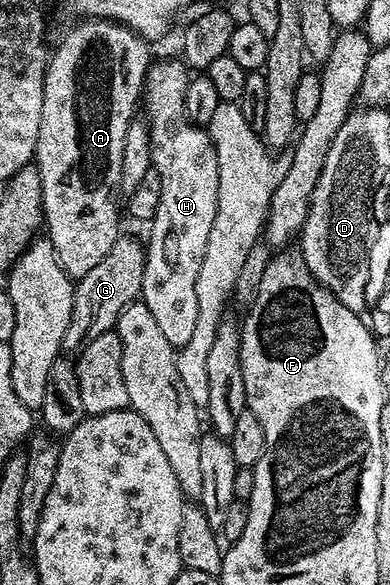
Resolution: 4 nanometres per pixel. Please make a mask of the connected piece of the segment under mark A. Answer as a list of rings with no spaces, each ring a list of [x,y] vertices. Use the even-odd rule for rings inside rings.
[[[81,19],[78,25],[73,25],[61,37],[57,50],[52,50],[47,61],[45,70],[45,86],[43,87],[43,115],[39,119],[39,139],[37,140],[37,151],[35,154],[35,168],[41,176],[41,212],[43,214],[43,225],[49,233],[47,240],[55,247],[55,255],[63,267],[63,271],[71,279],[78,279],[87,275],[91,267],[98,266],[107,256],[119,236],[117,230],[117,197],[121,187],[121,172],[123,171],[123,139],[127,135],[129,122],[134,120],[133,108],[137,100],[142,100],[145,87],[145,76],[151,64],[149,57],[150,42],[125,25],[119,25],[116,21],[104,19]]]

